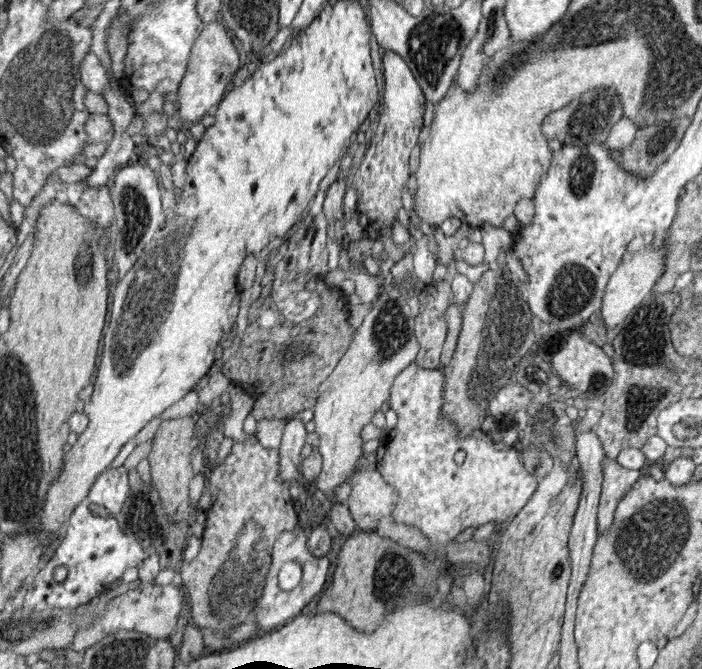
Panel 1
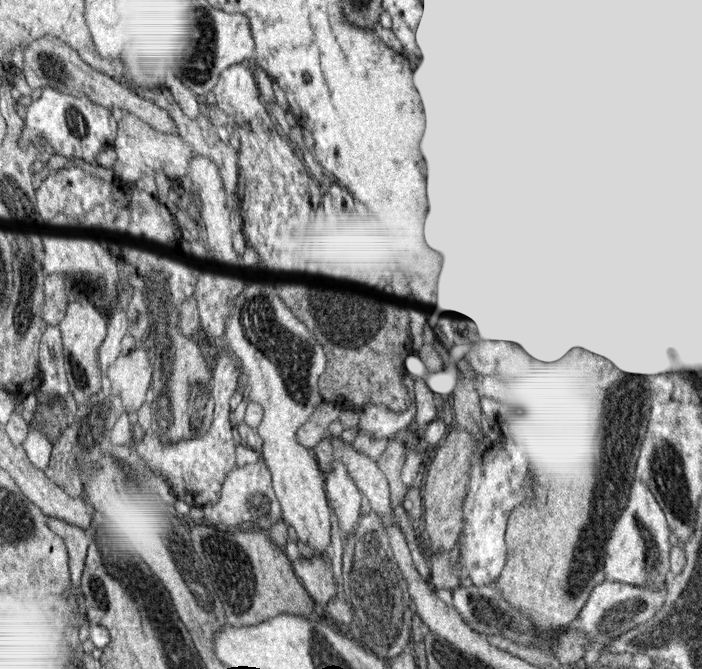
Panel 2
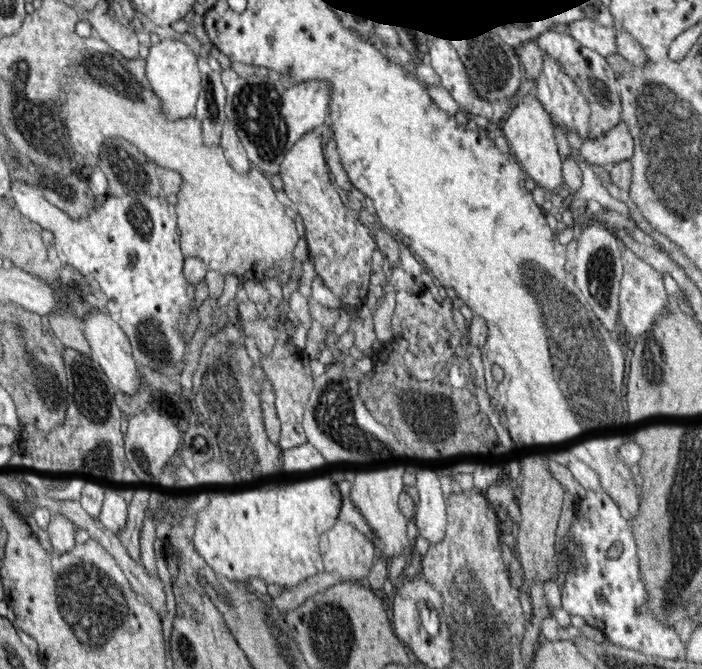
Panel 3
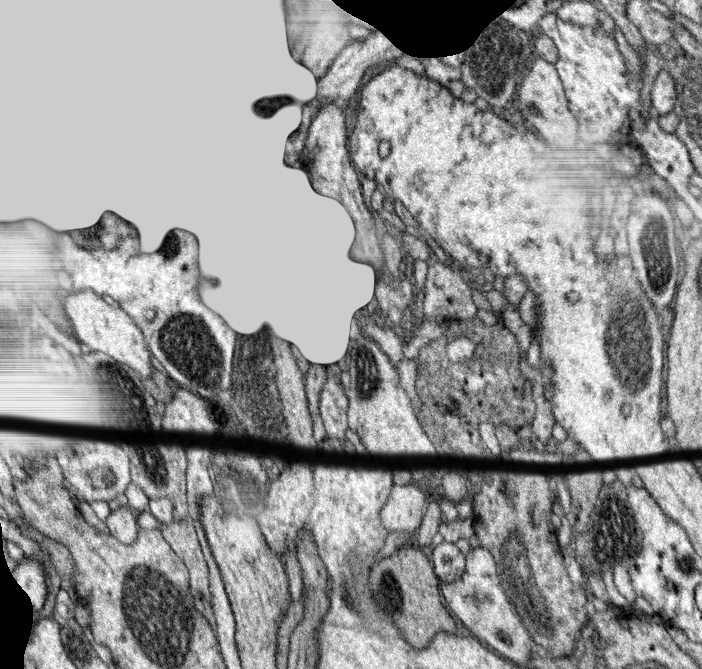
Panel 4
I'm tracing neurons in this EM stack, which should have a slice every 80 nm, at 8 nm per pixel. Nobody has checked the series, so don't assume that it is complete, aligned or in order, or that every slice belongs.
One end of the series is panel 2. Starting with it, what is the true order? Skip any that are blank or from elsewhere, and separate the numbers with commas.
2, 3, 1, 4

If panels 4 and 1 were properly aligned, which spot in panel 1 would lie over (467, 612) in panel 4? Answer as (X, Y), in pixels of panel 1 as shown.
(299, 590)

